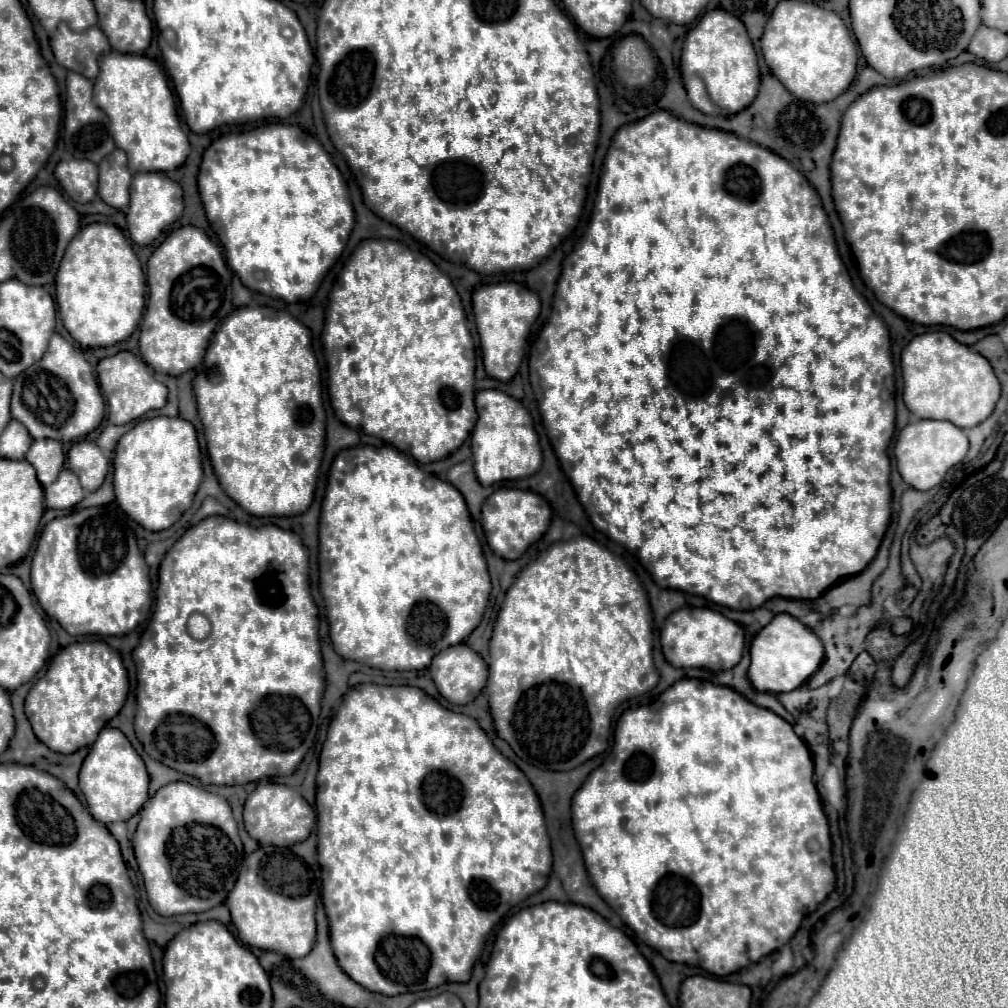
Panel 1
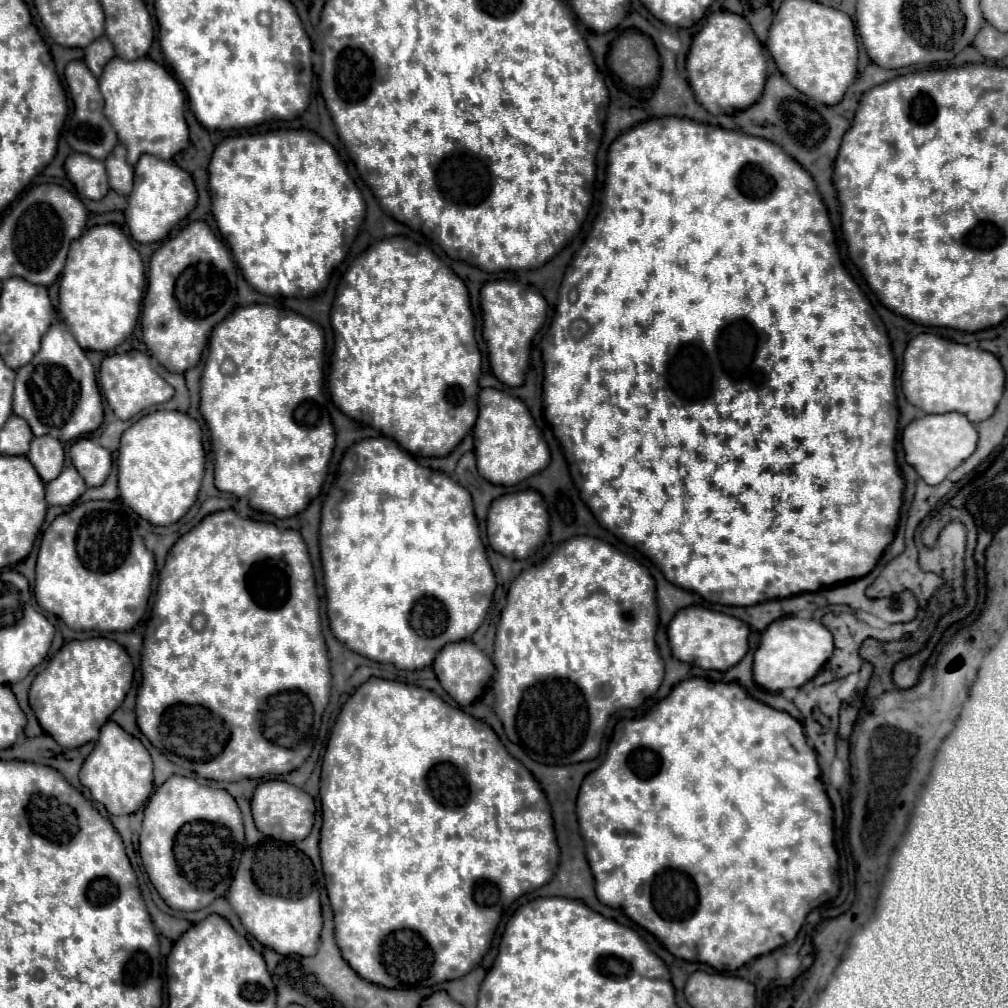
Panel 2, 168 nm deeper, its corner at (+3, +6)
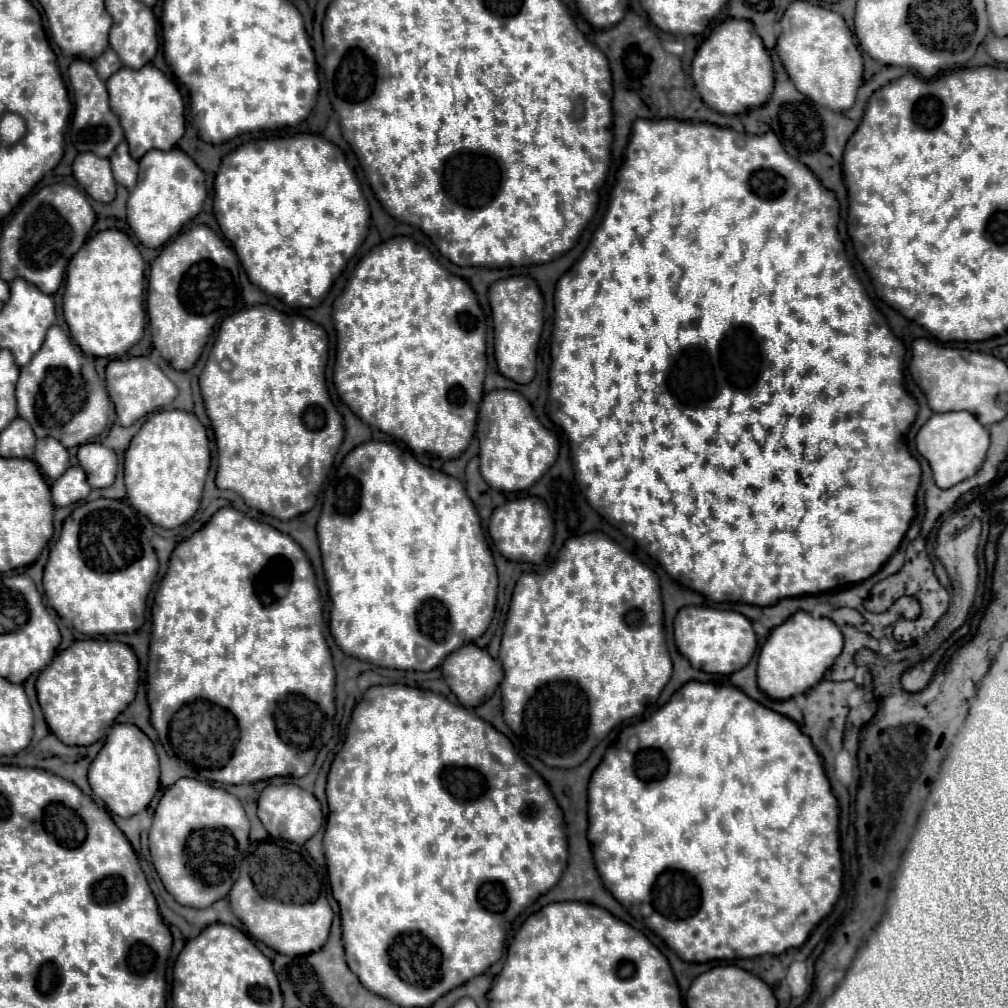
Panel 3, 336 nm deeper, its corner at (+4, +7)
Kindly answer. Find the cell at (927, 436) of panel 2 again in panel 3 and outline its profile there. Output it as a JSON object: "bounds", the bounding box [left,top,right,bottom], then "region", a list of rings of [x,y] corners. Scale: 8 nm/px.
{"bounds":[915,412,989,488],"region":[[[971,412],[933,414],[919,428],[915,436],[915,446],[917,446],[917,452],[929,462],[935,484],[939,488],[951,488],[981,468],[985,452],[989,448],[989,434]]]}

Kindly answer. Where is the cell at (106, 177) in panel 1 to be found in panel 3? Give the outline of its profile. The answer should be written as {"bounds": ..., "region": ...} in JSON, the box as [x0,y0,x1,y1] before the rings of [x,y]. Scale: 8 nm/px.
{"bounds":[109,142,137,190],"region":[[[121,142],[115,148],[115,154],[111,154],[109,162],[111,162],[111,170],[115,174],[117,184],[121,184],[121,186],[131,190],[135,186],[135,182],[137,182],[137,160],[133,160],[129,156],[127,142]]]}

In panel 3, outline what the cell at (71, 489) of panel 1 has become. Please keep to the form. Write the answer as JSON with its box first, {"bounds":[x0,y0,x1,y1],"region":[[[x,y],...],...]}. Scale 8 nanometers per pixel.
{"bounds":[51,466,91,506],"region":[[[71,466],[63,478],[57,478],[51,484],[51,496],[55,506],[69,506],[77,500],[83,500],[91,492],[85,472],[81,466]]]}

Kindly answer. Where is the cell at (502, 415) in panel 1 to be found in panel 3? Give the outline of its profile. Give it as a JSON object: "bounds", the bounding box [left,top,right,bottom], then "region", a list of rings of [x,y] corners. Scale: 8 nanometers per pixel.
{"bounds":[477,390,559,492],"region":[[[493,390],[483,396],[477,418],[479,468],[483,480],[501,492],[517,492],[533,486],[555,462],[559,444],[533,414],[531,404],[515,390]]]}

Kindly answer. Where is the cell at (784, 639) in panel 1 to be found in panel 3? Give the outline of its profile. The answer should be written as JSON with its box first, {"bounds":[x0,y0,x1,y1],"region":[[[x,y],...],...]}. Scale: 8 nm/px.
{"bounds":[757,610,843,700],"region":[[[799,610],[789,616],[781,626],[773,628],[767,642],[761,646],[757,684],[767,696],[775,700],[787,700],[803,694],[825,676],[841,650],[843,636],[837,624],[833,624],[829,618],[813,618],[811,614]]]}

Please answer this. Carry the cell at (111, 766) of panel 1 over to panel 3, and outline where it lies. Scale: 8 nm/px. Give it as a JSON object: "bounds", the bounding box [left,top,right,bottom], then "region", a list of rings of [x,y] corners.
{"bounds":[91,724,159,818],"region":[[[113,724],[97,758],[91,762],[91,790],[123,818],[145,810],[159,790],[159,760],[153,742],[133,724]]]}

